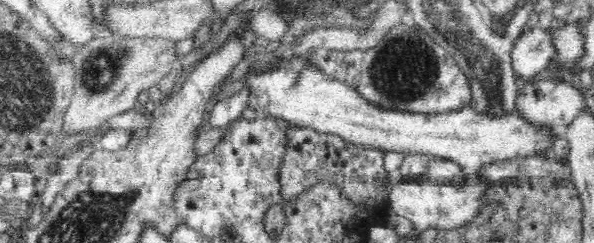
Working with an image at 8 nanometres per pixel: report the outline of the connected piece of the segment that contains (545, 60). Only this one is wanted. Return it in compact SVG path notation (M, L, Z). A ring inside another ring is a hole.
M526 28L511 50L512 66L517 78L528 78L546 69L558 56L554 33Z

